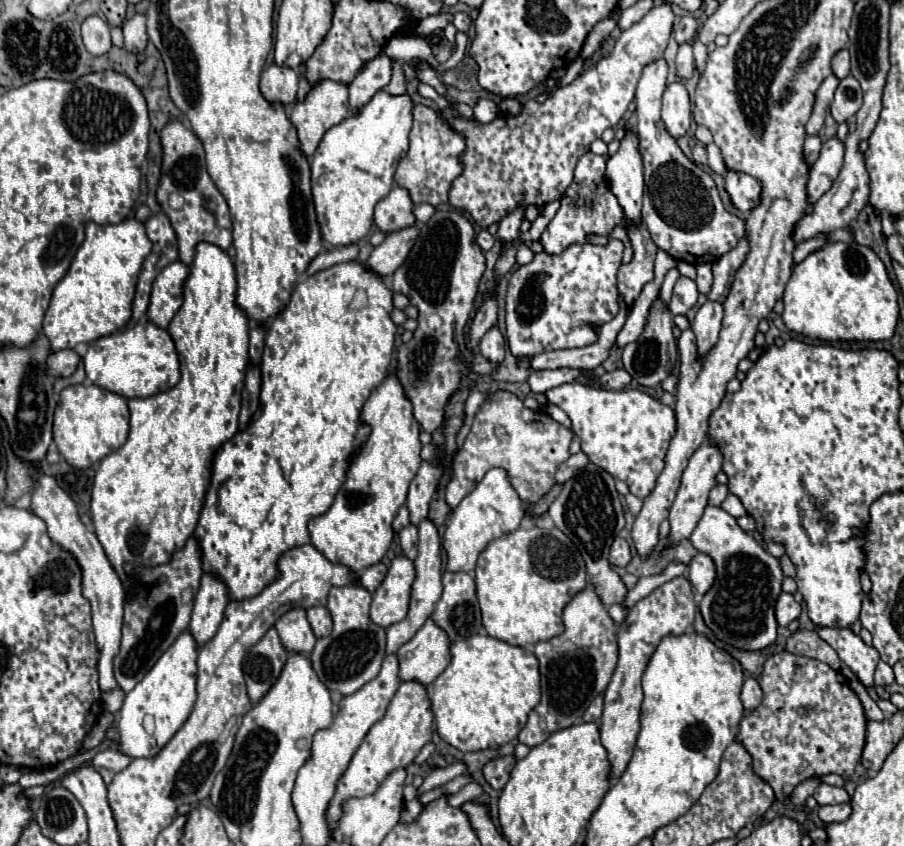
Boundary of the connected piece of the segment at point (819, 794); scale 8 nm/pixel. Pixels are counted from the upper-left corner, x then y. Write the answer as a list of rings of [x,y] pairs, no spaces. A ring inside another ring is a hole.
[[[821,783],[813,795],[817,799],[819,805],[835,805],[835,803],[847,803],[849,801],[849,795],[845,789],[841,787],[831,787],[831,785],[825,785]]]

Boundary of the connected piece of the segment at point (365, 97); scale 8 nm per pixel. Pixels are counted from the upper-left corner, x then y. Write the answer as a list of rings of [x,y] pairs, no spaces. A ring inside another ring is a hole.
[[[381,51],[375,59],[367,61],[355,79],[349,83],[349,103],[355,113],[357,107],[367,103],[379,89],[387,87],[391,79],[391,59]]]

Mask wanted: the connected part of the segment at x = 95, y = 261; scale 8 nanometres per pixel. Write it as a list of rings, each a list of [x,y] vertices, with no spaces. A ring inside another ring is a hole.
[[[125,219],[117,225],[87,223],[85,241],[77,249],[67,275],[53,289],[45,313],[43,333],[51,341],[53,351],[73,349],[77,343],[91,343],[127,325],[131,319],[137,275],[149,253],[151,241],[143,223],[137,219]]]

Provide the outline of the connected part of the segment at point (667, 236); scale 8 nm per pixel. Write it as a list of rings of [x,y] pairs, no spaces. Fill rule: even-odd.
[[[655,59],[643,67],[641,81],[635,93],[637,105],[637,137],[639,153],[645,169],[643,191],[643,223],[647,225],[655,245],[679,261],[691,265],[713,263],[729,253],[743,239],[743,221],[731,215],[717,193],[715,181],[699,165],[683,155],[677,141],[667,137],[661,123],[661,95],[667,85],[667,61]]]

